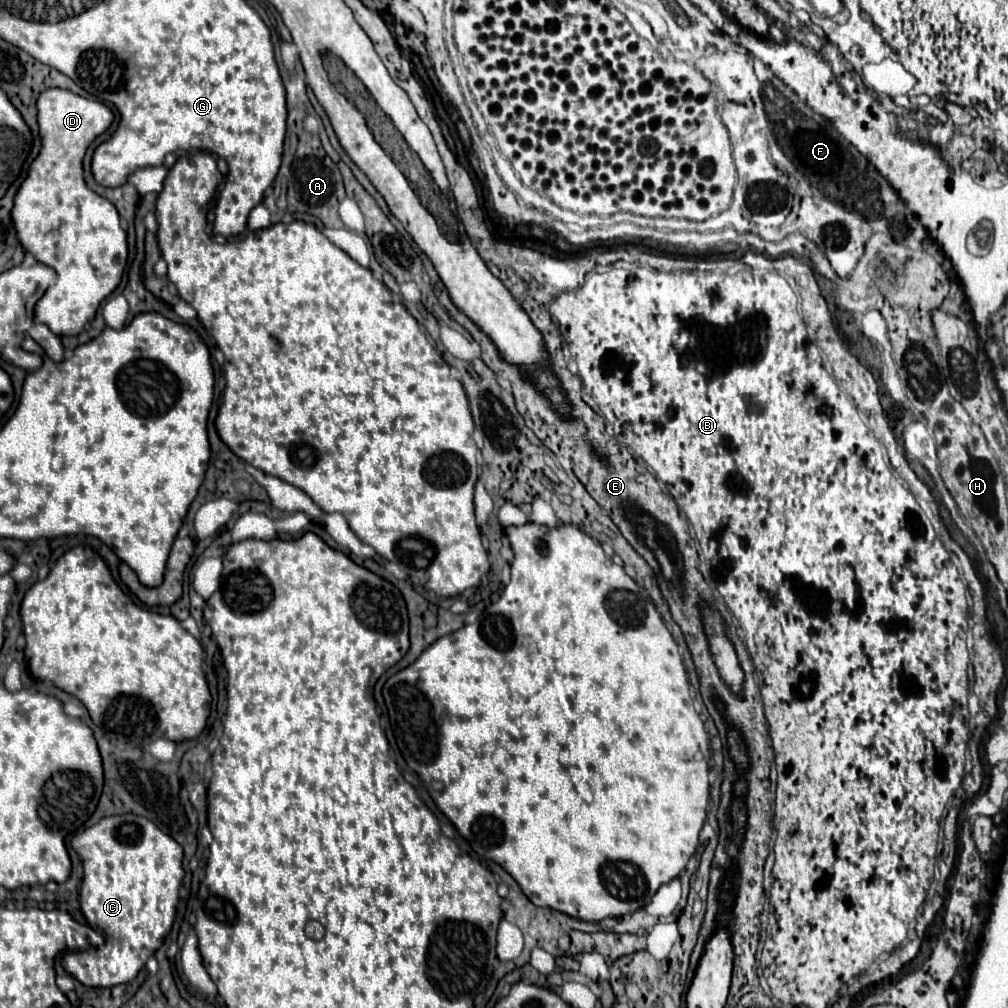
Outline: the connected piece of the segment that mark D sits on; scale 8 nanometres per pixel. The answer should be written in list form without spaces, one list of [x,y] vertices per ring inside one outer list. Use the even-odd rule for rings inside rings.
[[[47,88],[37,98],[37,124],[41,136],[41,150],[37,158],[31,162],[27,178],[21,182],[11,208],[11,220],[17,230],[17,238],[25,252],[33,254],[37,262],[45,262],[47,266],[55,268],[57,280],[55,284],[39,298],[35,304],[33,318],[39,324],[45,324],[51,332],[59,336],[75,336],[83,330],[83,326],[93,320],[99,304],[107,298],[121,282],[121,274],[127,262],[127,234],[121,228],[121,218],[117,208],[89,190],[83,180],[83,154],[85,148],[95,140],[95,136],[103,134],[113,122],[113,112],[97,102],[87,100],[71,90],[65,88]],[[57,250],[69,252],[69,258],[57,258]]]

